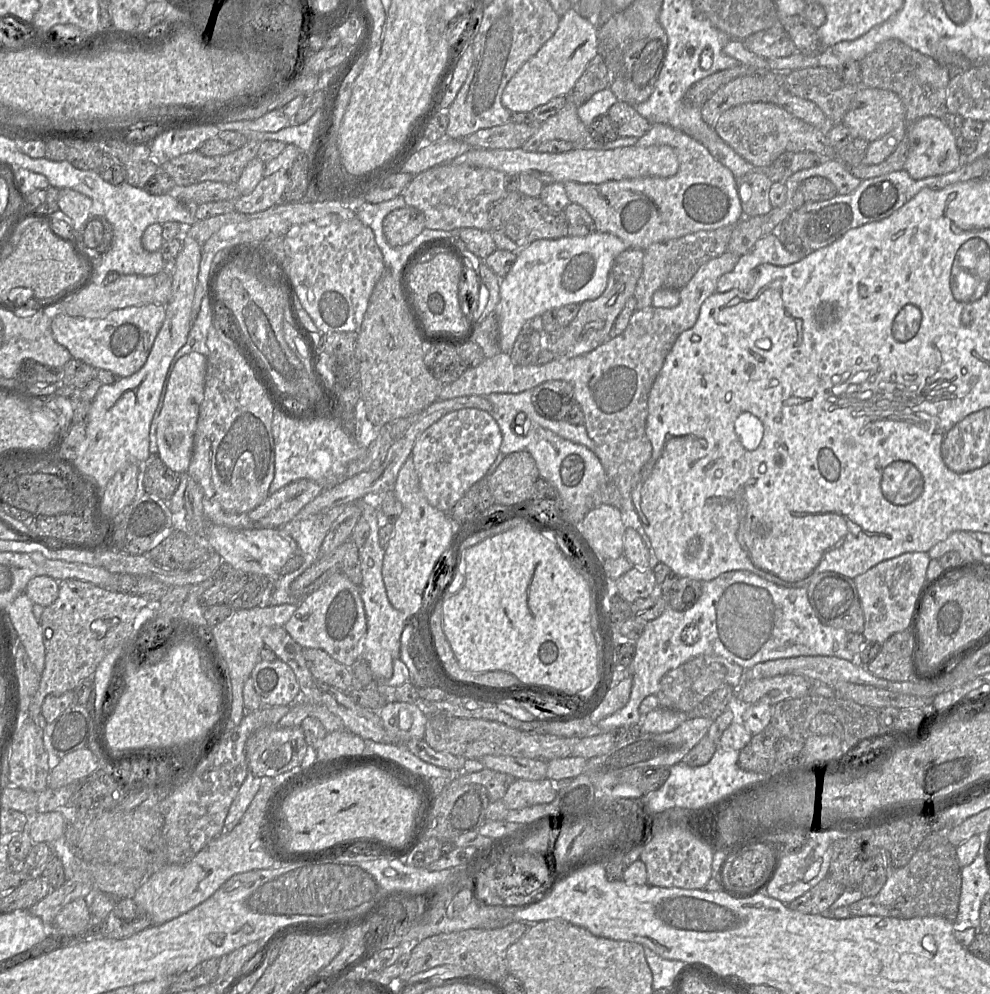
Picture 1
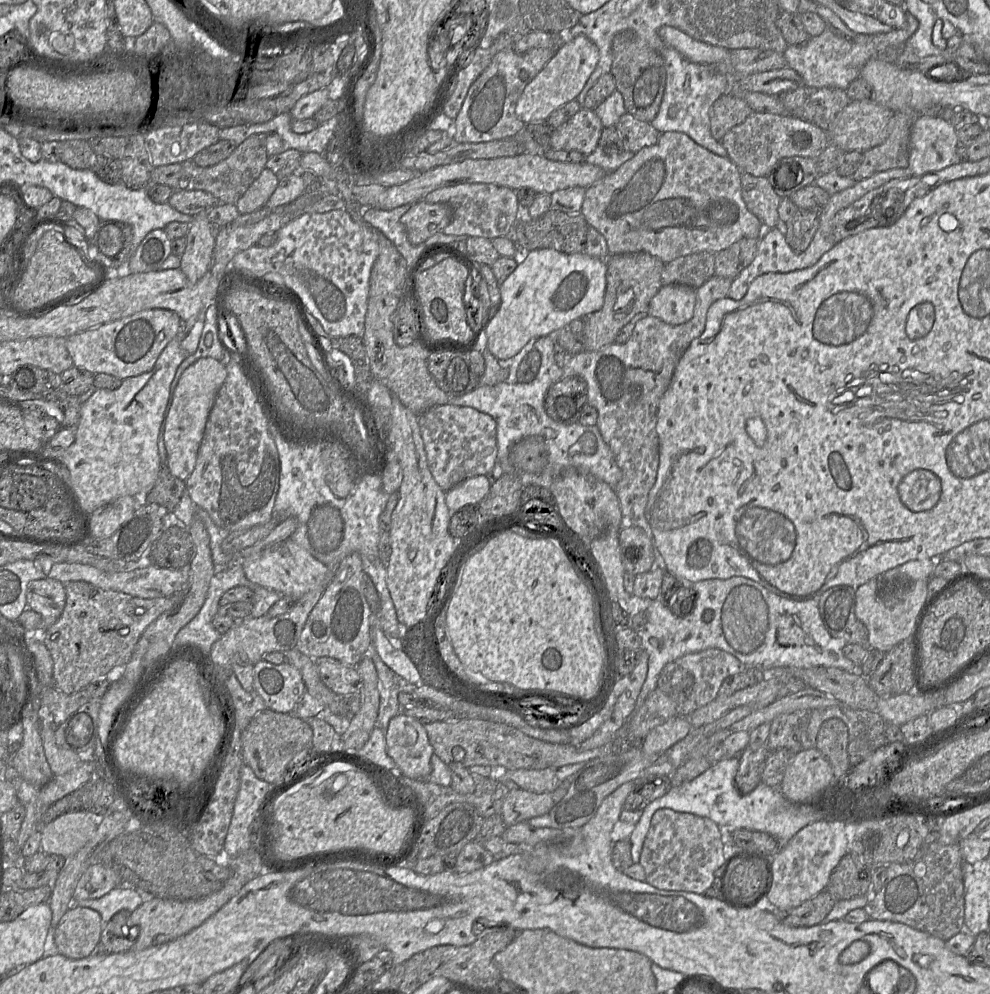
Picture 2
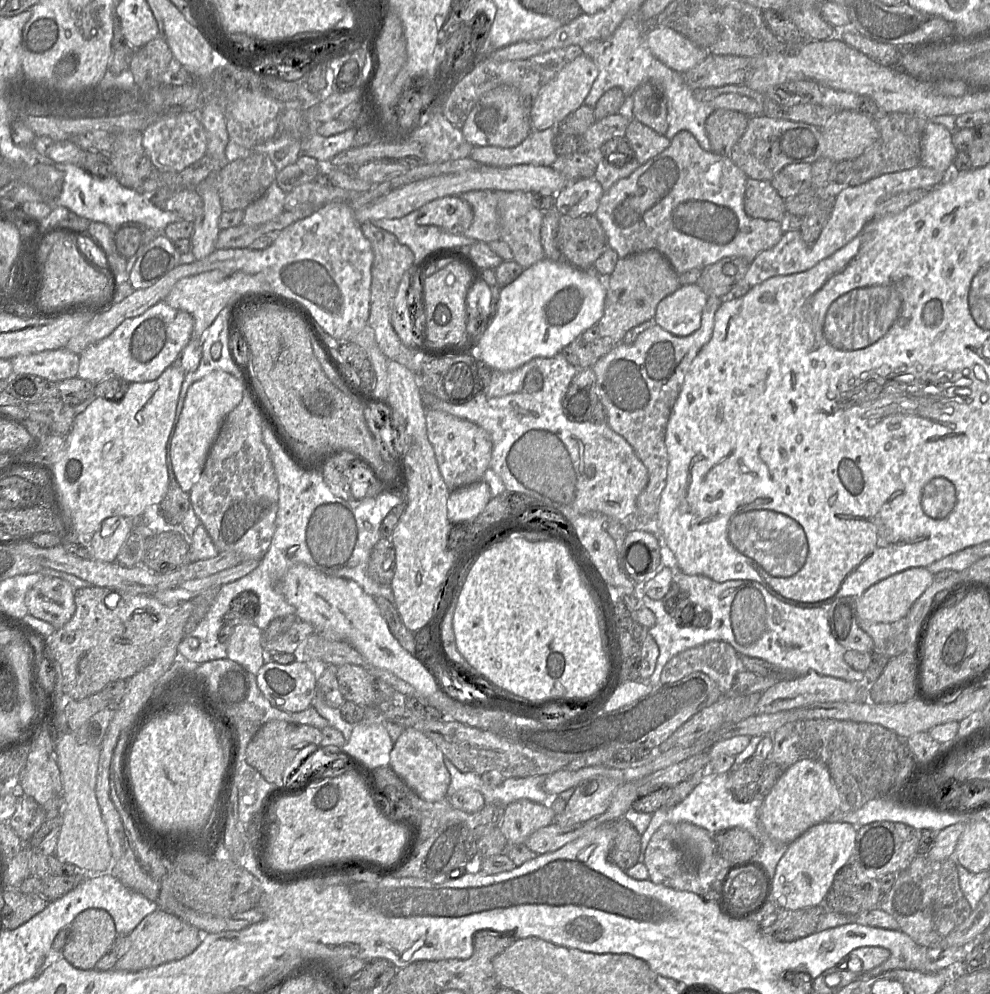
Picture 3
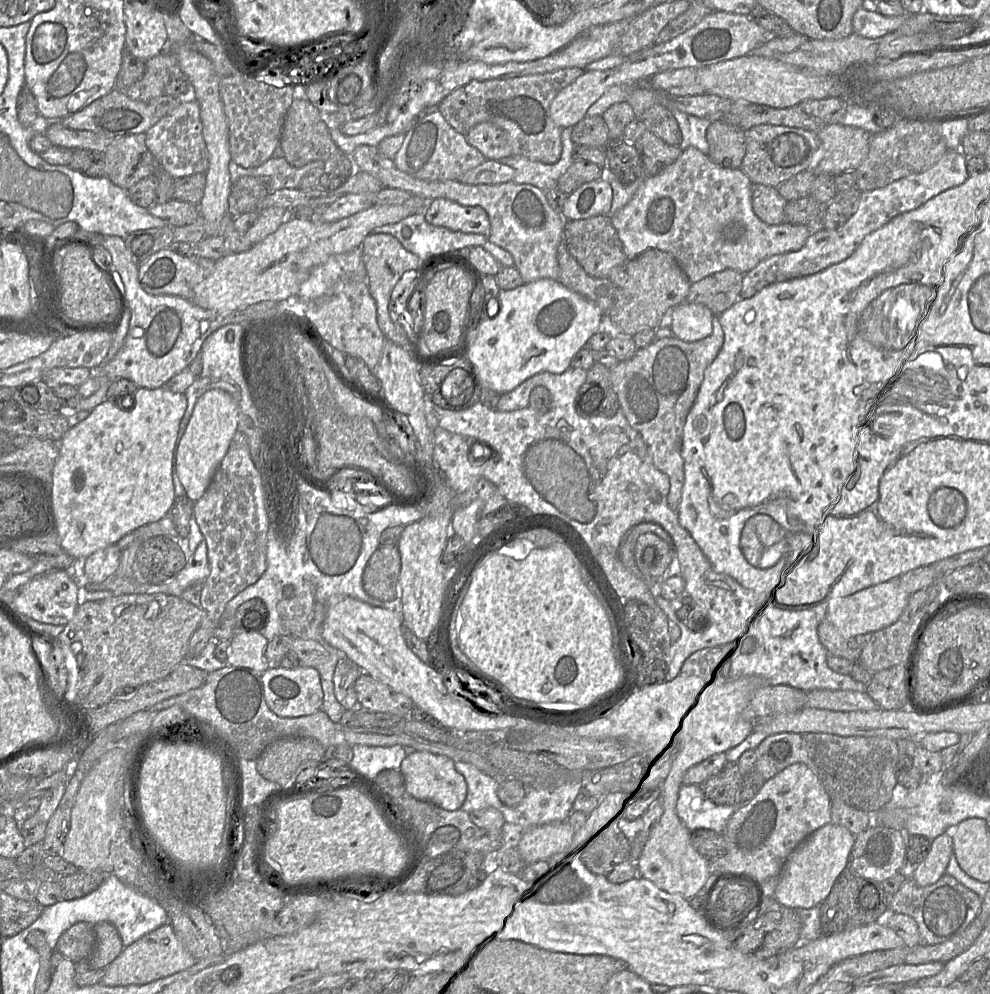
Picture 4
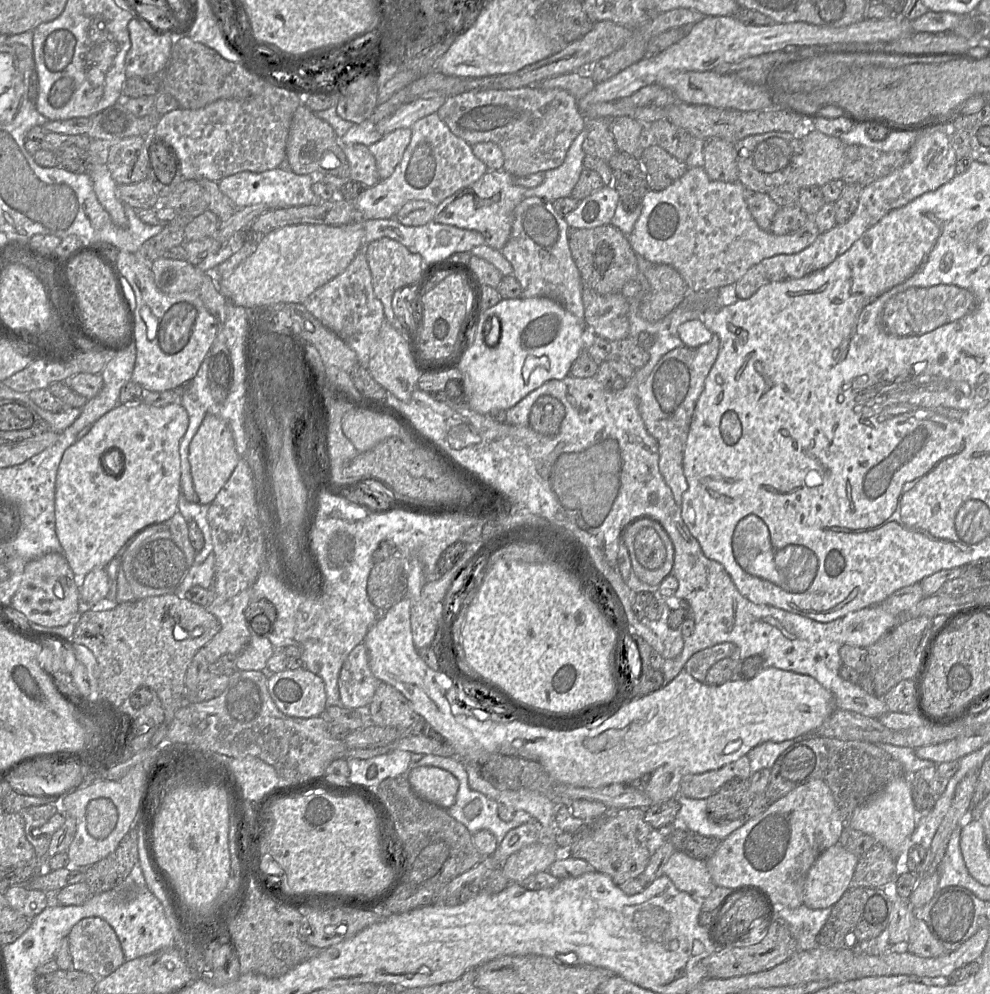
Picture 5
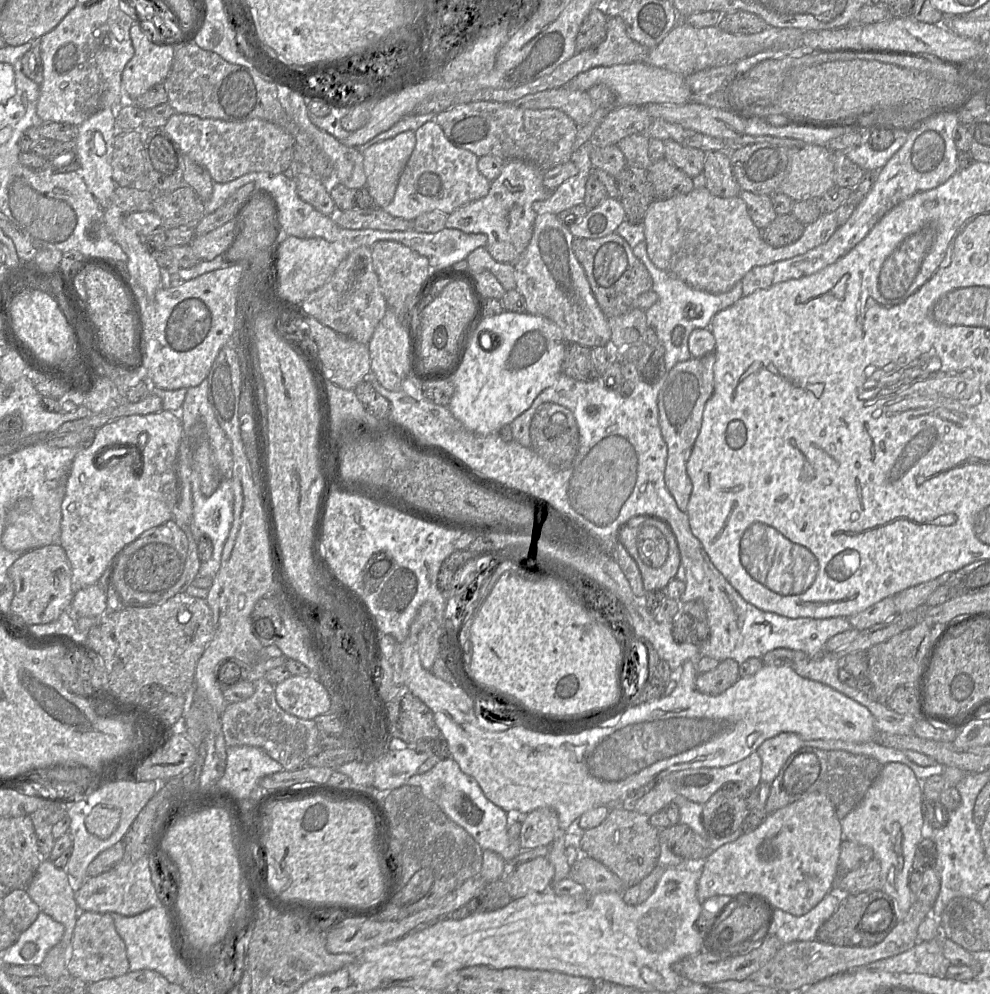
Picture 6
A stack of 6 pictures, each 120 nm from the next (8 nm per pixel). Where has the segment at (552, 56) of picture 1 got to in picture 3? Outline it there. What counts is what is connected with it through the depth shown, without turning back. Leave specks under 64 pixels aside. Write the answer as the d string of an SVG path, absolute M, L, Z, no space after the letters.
M584 53L563 67L551 81L540 89L532 103L528 114L531 130L541 131L556 127L566 116L582 106L597 75L597 66Z

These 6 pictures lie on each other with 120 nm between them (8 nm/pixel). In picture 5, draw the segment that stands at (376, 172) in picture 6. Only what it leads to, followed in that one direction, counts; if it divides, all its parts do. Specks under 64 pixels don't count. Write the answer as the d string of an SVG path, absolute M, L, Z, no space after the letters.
M410 128L397 129L368 147L375 158L380 180L390 177L394 172L410 143L411 133Z

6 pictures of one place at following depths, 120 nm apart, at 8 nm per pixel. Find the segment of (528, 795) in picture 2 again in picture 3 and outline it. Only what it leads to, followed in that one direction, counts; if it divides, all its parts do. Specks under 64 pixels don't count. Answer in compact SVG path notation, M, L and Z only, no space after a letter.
M521 799L505 806L499 828L509 844L524 844L532 833L552 824L554 817L549 804Z

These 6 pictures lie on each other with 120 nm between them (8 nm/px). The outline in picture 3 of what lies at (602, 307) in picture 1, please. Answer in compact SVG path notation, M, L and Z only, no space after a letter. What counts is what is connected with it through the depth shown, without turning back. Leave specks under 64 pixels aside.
M655 249L619 258L613 272L604 279L607 288L604 313L596 325L600 337L620 344L628 330L653 319L659 302L681 286L678 275L667 258Z

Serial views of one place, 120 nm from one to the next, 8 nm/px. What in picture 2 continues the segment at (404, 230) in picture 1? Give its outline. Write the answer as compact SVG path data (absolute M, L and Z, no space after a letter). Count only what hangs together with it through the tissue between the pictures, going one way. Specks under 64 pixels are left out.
M424 200L411 205L402 215L401 223L407 232L408 240L413 245L425 242L451 222L452 208L445 203L428 203Z

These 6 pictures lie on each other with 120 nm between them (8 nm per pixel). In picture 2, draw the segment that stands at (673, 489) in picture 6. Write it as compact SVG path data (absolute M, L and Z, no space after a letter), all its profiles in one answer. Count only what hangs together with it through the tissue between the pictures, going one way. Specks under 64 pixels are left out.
M714 275L697 288L694 314L689 321L679 325L671 325L659 318L647 315L637 322L632 335L625 343L614 342L597 351L583 351L569 355L562 368L563 378L581 377L587 384L588 403L598 412L596 426L612 450L622 471L622 478L614 486L614 491L619 499L622 514L626 518L636 520L639 517L645 517L649 492L656 481L660 462L659 439L656 431L659 402L672 380L679 360L691 342L703 333L709 307L715 301L728 297L731 283L731 279Z

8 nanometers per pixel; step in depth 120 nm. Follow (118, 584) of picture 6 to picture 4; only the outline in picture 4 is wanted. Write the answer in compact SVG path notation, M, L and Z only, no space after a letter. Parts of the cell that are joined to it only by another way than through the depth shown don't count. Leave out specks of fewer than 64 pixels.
M169 512L162 519L127 533L116 545L121 551L121 557L115 574L134 578L143 584L158 585L167 580L173 580L182 571L188 558L192 555L188 546L188 538L180 536Z

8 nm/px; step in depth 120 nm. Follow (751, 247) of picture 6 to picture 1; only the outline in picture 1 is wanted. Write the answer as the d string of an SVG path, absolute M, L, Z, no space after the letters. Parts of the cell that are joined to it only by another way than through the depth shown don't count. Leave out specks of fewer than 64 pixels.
M652 124L636 145L670 146L678 158L678 172L667 178L641 177L601 184L563 184L571 203L581 205L590 214L597 231L617 236L628 249L645 250L654 243L691 233L734 226L743 218L737 178L702 143L666 124Z

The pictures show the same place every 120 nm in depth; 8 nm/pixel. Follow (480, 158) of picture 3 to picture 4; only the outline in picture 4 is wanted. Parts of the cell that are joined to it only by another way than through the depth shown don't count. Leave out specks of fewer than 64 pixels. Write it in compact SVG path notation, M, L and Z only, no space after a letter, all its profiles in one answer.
M571 128L562 129L562 153L554 164L544 164L532 161L521 155L510 155L498 160L500 163L513 168L513 182L530 184L544 192L556 189L559 178L573 163L574 142L571 138Z

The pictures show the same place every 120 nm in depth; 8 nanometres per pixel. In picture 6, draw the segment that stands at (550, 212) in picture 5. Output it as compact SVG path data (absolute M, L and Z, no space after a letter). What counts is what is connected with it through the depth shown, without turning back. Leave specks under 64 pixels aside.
M554 214L535 218L532 238L524 253L513 264L516 288L524 298L526 312L553 322L566 343L603 347L610 343L611 330L600 309L585 272L572 250L574 237Z

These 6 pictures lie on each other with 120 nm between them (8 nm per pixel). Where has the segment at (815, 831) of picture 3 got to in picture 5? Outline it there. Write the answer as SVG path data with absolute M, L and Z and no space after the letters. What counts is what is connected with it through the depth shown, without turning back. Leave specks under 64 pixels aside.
M839 843L823 851L807 873L803 905L832 907L851 887L857 862L858 857Z

